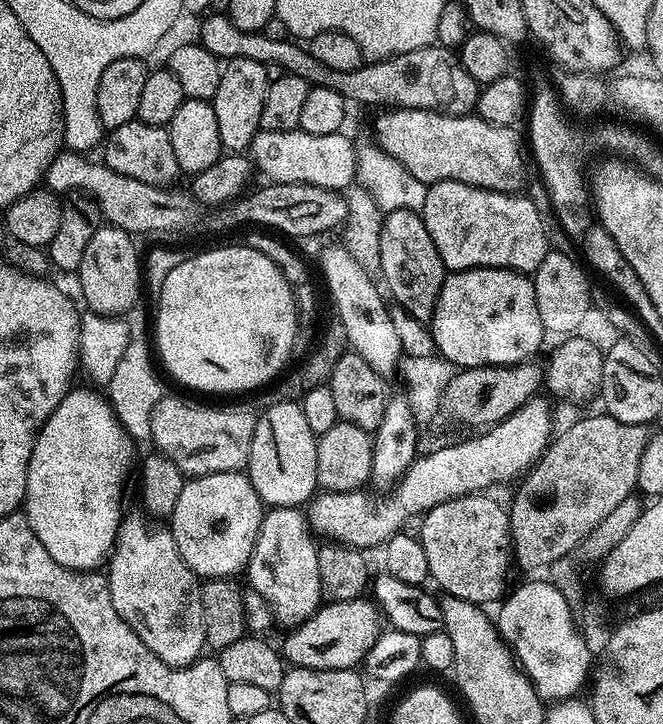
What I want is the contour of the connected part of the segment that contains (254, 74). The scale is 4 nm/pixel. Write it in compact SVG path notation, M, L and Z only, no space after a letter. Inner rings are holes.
M234 58L220 69L218 90L210 101L214 118L218 118L218 138L229 153L240 154L251 149L252 140L261 131L262 105L266 102L269 82L263 64L250 58Z

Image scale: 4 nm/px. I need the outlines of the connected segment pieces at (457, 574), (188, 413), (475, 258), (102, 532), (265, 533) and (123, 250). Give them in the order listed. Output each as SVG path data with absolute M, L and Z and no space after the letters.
M457 494L452 500L440 502L429 512L423 513L419 521L418 539L422 550L426 550L429 577L441 589L441 593L457 596L471 604L488 606L491 600L499 601L505 595L504 587L508 584L508 567L513 567L513 544L509 528L509 513L505 505L491 500L488 494L464 496Z
M164 394L150 414L150 444L156 447L153 449L155 449L157 453L169 456L171 460L179 466L180 471L184 473L185 477L188 478L193 476L205 476L206 474L218 474L219 472L239 472L247 465L248 455L250 454L250 442L254 438L257 419L257 413L255 411L252 413L248 408L236 408L231 412L228 408L211 408L208 404L199 404L196 400L187 400L184 396L170 396L170 394Z
M443 180L428 185L422 215L426 230L430 230L430 238L434 238L434 246L448 272L465 272L468 268L511 268L513 272L532 274L550 249L544 220L535 202L527 200L524 194L491 192L462 182Z
M76 386L69 390L62 398L62 402L58 402L54 414L50 414L48 421L40 428L40 432L37 434L36 441L34 442L34 450L30 454L28 481L26 482L28 495L25 496L23 502L30 526L34 530L34 534L38 534L38 542L42 542L42 546L46 546L46 551L49 552L50 558L54 558L54 562L58 562L62 566L66 566L77 572L99 569L109 559L110 553L115 549L116 536L120 532L120 521L122 519L120 503L124 500L124 483L128 480L128 471L131 468L133 471L134 468L134 460L132 464L133 439L128 435L123 425L120 424L120 420L109 401L103 395L100 397L98 393L91 392L91 390L96 390L93 390L91 387L88 388L79 388L79 386Z
M269 507L264 513L264 521L260 527L260 533L256 539L256 545L252 551L252 557L248 560L246 569L247 583L266 602L272 611L272 619L277 625L281 624L284 630L296 628L302 622L311 618L316 609L321 607L320 579L318 578L318 544L310 533L306 516L299 507L273 508Z
M113 226L100 227L82 254L79 276L80 292L88 303L88 312L117 318L131 313L137 307L140 292L142 296L142 256L134 250L131 235Z

